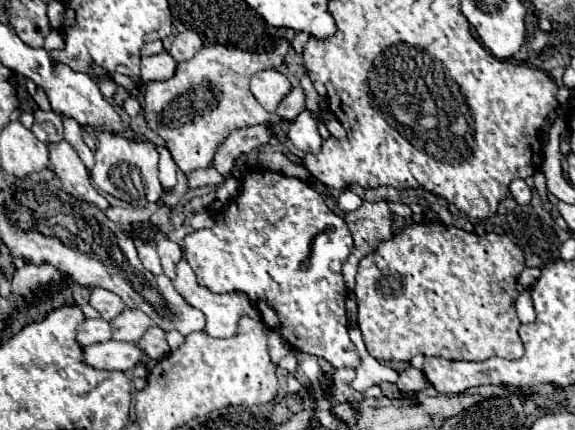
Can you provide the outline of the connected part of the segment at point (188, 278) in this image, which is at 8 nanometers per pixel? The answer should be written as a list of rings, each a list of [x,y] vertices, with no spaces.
[[[182,258],[178,264],[176,264],[176,280],[174,280],[174,288],[178,290],[178,294],[194,308],[198,308],[204,316],[206,316],[206,328],[204,332],[208,336],[214,336],[214,338],[228,338],[228,336],[234,336],[236,334],[236,324],[238,324],[238,318],[240,316],[250,316],[250,318],[258,318],[258,306],[254,302],[250,302],[250,298],[242,292],[228,292],[228,294],[214,294],[210,292],[208,288],[200,286],[198,280],[196,280],[196,274],[192,270],[192,266]]]

